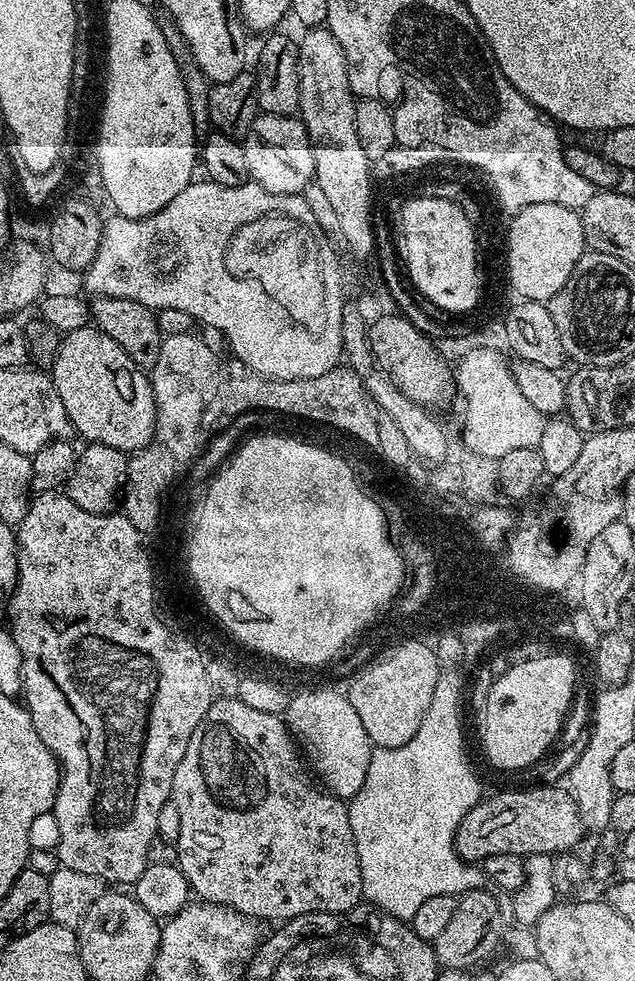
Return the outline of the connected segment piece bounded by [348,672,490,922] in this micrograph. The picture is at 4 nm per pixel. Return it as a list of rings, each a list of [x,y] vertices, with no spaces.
[[[441,672],[438,686],[434,686],[434,699],[422,718],[418,733],[406,742],[406,746],[373,751],[366,782],[348,804],[350,830],[354,830],[362,870],[363,899],[376,907],[373,909],[396,920],[411,921],[418,906],[431,897],[452,895],[459,898],[479,888],[487,889],[490,884],[483,867],[461,860],[456,853],[458,826],[482,799],[480,780],[468,761],[468,748],[464,745],[464,724],[460,721],[462,704],[456,701],[456,688],[466,688],[465,677],[460,672],[455,675]]]

